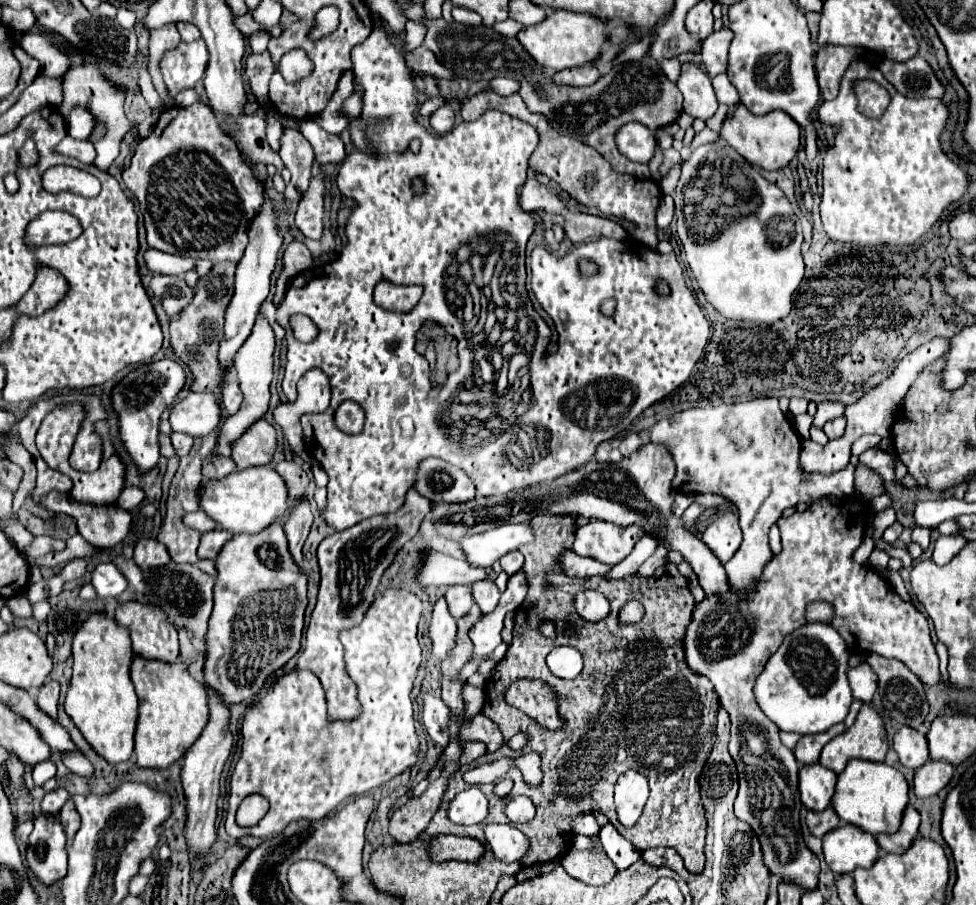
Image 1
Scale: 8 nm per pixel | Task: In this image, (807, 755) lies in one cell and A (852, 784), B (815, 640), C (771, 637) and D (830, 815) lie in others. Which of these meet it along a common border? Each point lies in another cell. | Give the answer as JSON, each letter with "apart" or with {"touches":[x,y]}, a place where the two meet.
{"A":"apart","B":{"touches":[822,730]},"C":{"touches":[795,757]},"D":"apart"}

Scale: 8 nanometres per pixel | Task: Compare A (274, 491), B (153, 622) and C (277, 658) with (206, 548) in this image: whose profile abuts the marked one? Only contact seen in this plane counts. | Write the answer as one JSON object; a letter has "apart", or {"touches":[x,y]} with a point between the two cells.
{"A":{"touches":[225,529]},"B":"apart","C":{"touches":[222,546]}}

